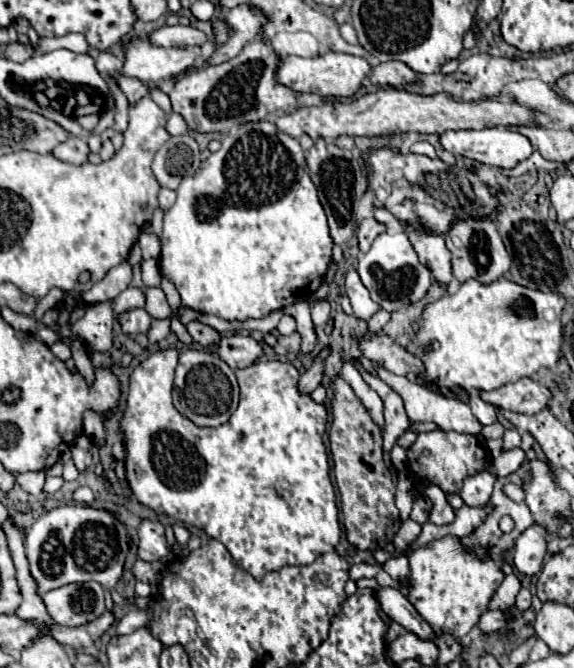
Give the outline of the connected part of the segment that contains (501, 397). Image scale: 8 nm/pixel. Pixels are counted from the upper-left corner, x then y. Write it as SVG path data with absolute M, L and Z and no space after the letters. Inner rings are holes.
M523 377L515 383L507 383L495 391L481 391L479 395L495 407L511 409L527 415L543 411L551 401L551 391L529 377Z

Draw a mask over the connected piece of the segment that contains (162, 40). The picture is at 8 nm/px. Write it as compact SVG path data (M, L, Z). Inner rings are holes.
M175 25L175 27L161 27L157 31L153 31L149 35L149 39L155 45L163 45L163 47L185 47L185 45L205 45L207 43L207 35L195 27L183 27L183 25Z

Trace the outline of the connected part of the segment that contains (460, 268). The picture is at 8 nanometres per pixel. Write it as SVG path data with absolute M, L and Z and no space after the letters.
M479 217L455 219L451 229L445 233L445 243L447 243L447 249L451 251L453 275L461 283L471 277L481 283L491 283L499 279L503 273L507 273L511 267L511 257L505 251L505 245L501 241L501 235L493 219L479 219Z

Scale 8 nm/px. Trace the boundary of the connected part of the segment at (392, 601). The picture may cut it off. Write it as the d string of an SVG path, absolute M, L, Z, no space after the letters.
M381 587L381 589L377 589L377 599L381 603L381 609L395 623L399 623L407 631L419 635L419 639L437 641L435 629L415 611L415 607L411 607L409 599L399 589L395 589L395 587Z

